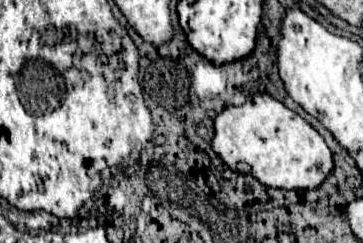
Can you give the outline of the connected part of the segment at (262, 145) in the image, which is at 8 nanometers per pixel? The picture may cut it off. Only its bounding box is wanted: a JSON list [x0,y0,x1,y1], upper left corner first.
[212,93,334,189]

